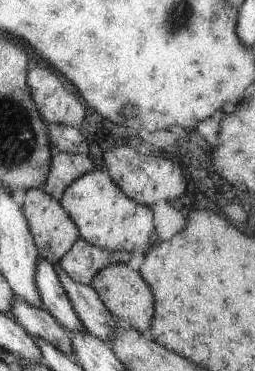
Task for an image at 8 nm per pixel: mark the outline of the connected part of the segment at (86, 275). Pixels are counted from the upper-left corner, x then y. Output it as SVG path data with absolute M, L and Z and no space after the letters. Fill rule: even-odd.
M79 237L58 260L59 266L71 280L82 285L89 285L93 275L108 264L125 264L130 253L125 251L106 251L85 242Z

